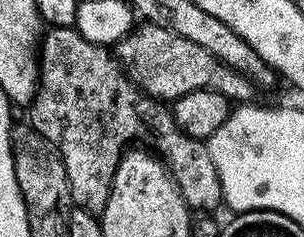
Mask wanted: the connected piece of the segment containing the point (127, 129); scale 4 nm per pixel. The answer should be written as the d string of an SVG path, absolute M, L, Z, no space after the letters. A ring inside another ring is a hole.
M52 27L43 34L38 60L40 79L36 87L36 98L30 106L30 124L54 146L58 155L62 155L75 208L97 215L103 213L106 199L112 190L116 168L130 143L143 143L154 150L156 156L167 165L189 210L214 211L210 209L221 208L224 192L218 179L218 167L214 167L214 159L210 159L207 144L183 133L178 123L174 123L174 115L165 102L149 97L137 85L133 85L124 66L105 46L90 43L74 27Z

